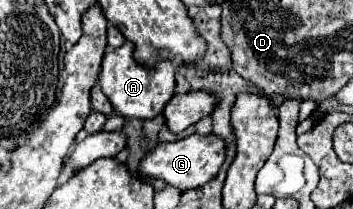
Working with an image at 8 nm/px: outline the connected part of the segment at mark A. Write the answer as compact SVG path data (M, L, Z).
M125 41L121 47L105 53L99 83L107 99L113 103L115 113L127 119L153 119L163 113L167 101L175 95L175 67L171 61L161 61L159 65L149 67L137 63L133 59L133 43Z

